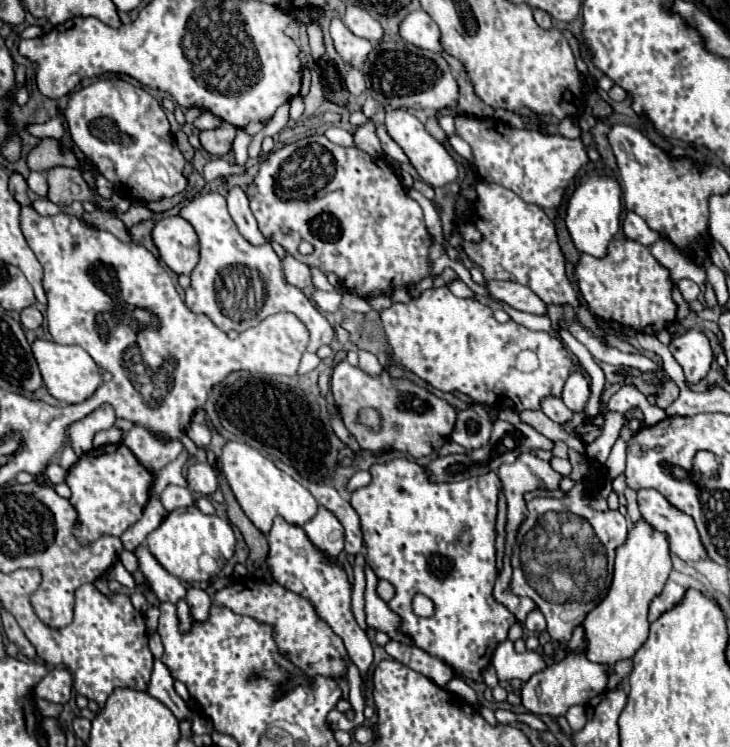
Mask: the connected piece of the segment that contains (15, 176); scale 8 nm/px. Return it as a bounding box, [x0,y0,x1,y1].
[10,173,32,205]

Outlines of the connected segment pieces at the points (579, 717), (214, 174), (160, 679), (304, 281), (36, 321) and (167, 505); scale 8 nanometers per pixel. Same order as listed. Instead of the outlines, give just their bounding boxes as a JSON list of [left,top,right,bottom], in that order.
[[566,705,586,731],[204,158,246,181],[148,659,192,719],[284,257,312,289],[20,305,42,329],[160,485,194,513]]

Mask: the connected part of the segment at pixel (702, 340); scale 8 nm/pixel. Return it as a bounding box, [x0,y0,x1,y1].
[670,329,714,383]

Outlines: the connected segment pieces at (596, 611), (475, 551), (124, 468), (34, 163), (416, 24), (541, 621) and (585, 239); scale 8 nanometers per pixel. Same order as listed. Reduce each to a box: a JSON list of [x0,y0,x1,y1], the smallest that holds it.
[[582,519,672,667],[350,457,516,681],[66,443,152,545],[26,139,78,173],[400,9,444,53],[524,611,546,633],[566,171,622,259]]

